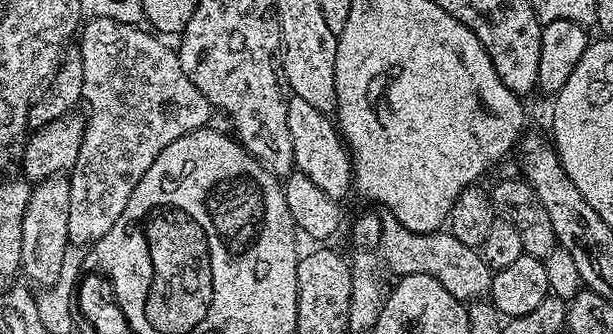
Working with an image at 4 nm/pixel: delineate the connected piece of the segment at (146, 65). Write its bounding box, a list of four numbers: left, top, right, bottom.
[67,17,211,246]

